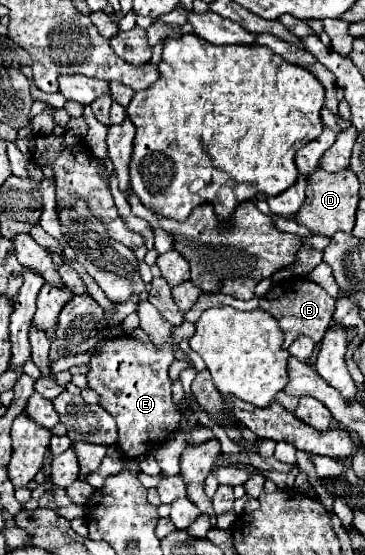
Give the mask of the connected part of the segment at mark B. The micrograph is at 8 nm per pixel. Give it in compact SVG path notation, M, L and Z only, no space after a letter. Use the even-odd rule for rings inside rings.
M292 276L278 284L272 284L270 290L264 296L260 296L258 300L260 300L258 308L270 312L276 318L280 330L284 332L284 348L288 348L298 336L302 335L310 337L315 344L318 344L324 330L332 322L334 304L336 304L336 300L330 294L326 294L326 290L322 286L318 286L316 282L312 282L306 276Z

